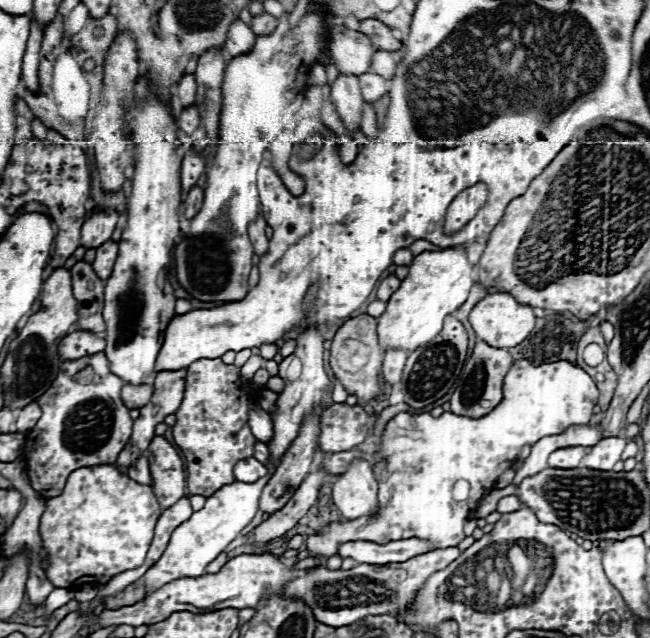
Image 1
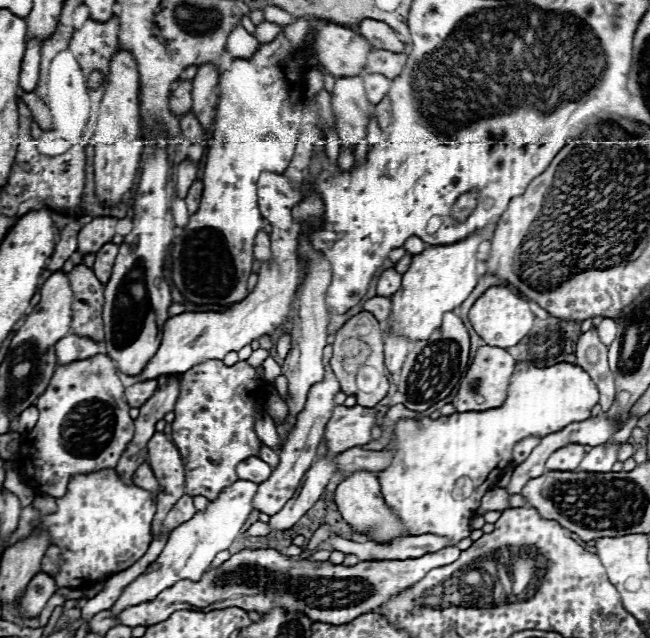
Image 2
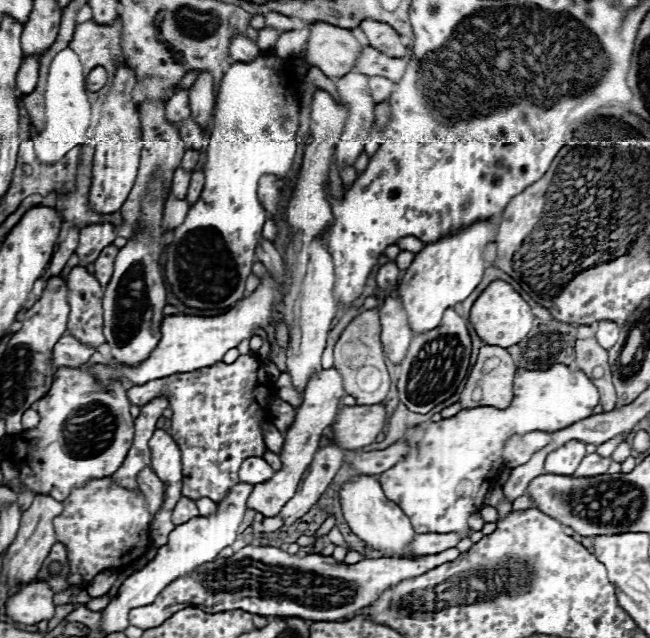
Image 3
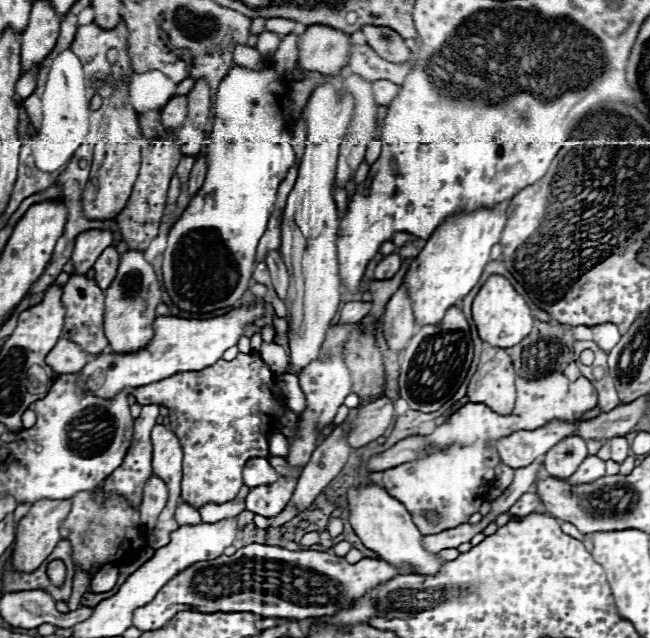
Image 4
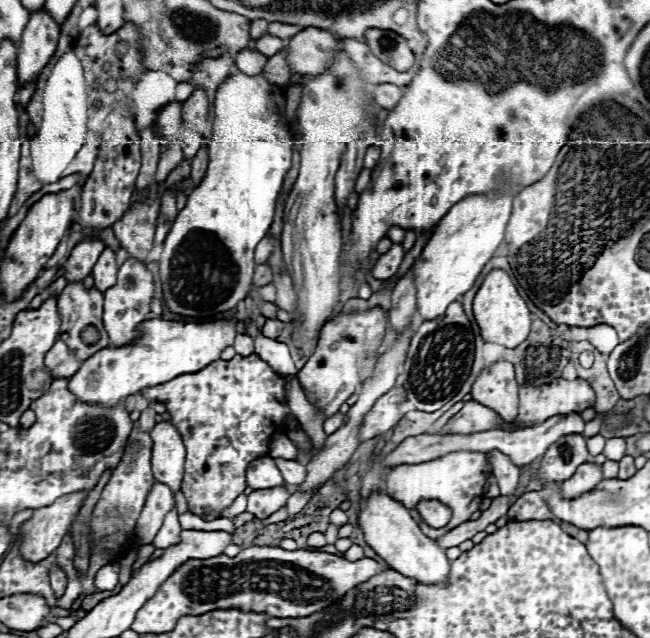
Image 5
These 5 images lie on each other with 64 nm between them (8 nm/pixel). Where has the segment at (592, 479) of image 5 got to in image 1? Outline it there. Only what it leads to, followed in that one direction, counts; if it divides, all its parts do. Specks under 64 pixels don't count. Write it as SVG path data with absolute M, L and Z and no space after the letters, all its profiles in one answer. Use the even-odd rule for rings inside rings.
M604 438L602 442L598 442L598 446L592 448L590 454L586 454L586 458L582 460L582 466L610 472L614 464L620 460L620 454L626 444L628 444L626 438Z

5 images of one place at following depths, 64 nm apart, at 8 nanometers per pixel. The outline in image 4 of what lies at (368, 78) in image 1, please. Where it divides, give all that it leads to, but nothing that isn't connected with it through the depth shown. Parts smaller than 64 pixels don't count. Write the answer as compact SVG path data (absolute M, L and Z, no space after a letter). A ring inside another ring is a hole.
M374 80L372 88L374 88L376 102L382 106L388 106L394 100L394 96L398 94L398 86L392 84L390 80Z

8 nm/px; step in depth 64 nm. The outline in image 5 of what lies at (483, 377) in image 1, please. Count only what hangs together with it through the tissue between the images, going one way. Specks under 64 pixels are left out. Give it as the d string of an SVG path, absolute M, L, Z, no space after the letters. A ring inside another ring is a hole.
M498 358L490 366L482 368L470 394L472 400L492 408L504 420L512 422L518 414L518 382L514 376L514 366L508 360Z

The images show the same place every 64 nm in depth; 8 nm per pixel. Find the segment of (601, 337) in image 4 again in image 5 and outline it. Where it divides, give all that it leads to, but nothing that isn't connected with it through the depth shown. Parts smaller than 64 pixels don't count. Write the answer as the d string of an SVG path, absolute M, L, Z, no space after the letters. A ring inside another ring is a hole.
M602 324L602 326L592 326L590 330L588 330L588 340L596 346L596 350L598 352L602 352L602 354L610 354L616 346L618 346L618 334L616 334L616 330L612 328L612 326L606 326L606 324Z

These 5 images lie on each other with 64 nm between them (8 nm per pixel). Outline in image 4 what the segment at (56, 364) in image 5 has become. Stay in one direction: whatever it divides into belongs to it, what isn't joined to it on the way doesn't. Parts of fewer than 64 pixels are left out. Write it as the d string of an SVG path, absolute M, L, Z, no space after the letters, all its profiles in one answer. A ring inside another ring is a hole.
M60 338L56 342L56 346L50 350L50 354L46 356L46 362L52 366L52 370L56 374L74 374L80 372L82 366L90 360L90 354L86 354L84 350L80 350L78 344Z

